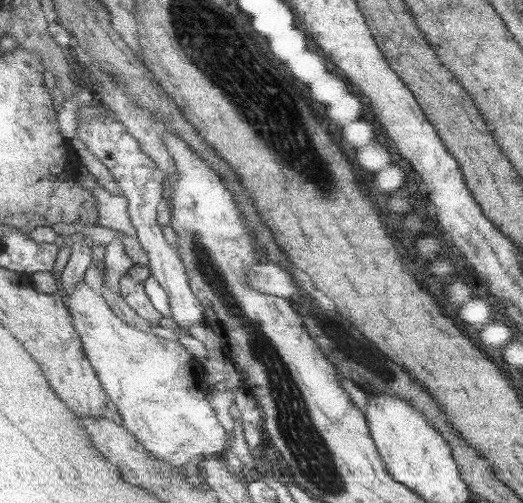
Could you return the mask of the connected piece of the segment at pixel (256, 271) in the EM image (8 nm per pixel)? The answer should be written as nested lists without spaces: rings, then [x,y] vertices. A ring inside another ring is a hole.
[[[264,260],[252,264],[245,271],[245,278],[252,289],[268,295],[294,301],[298,295],[297,283],[289,271],[278,263]]]

